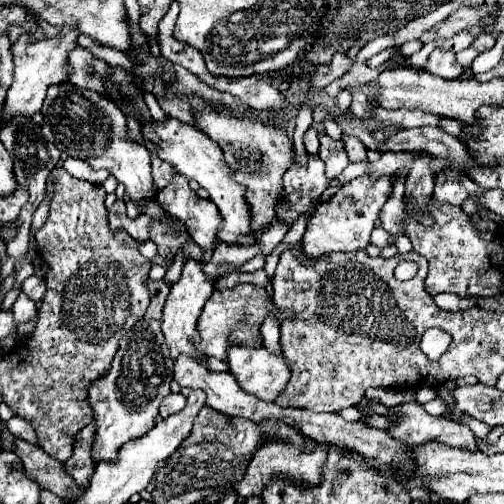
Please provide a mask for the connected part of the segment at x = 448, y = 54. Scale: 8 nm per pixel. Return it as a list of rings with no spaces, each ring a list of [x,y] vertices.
[[[436,49],[428,63],[424,65],[424,71],[430,73],[430,75],[436,75],[436,77],[442,77],[446,81],[454,81],[454,79],[460,79],[460,75],[464,73],[464,69],[458,65],[456,57],[452,51],[444,51],[444,49]]]

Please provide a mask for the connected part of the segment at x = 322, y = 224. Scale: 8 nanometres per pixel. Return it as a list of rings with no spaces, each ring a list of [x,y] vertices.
[[[358,177],[352,183],[344,185],[328,201],[320,203],[320,207],[310,217],[306,225],[306,233],[302,237],[302,253],[308,259],[316,259],[332,251],[366,249],[370,233],[374,229],[374,221],[378,219],[378,213],[382,205],[388,201],[390,193],[392,193],[392,185],[388,185],[388,181],[372,183],[368,181],[368,177]]]

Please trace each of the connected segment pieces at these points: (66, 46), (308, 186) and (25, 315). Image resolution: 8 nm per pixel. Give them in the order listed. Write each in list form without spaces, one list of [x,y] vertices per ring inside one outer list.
[[[64,29],[62,37],[44,39],[38,43],[28,43],[28,37],[20,35],[18,41],[12,45],[12,61],[14,61],[14,83],[6,93],[4,101],[4,121],[10,123],[14,117],[32,117],[42,109],[42,101],[50,85],[62,85],[68,81],[68,67],[66,55],[70,49],[76,47],[76,29]]]
[[[308,155],[306,167],[292,167],[284,175],[284,197],[276,207],[276,221],[294,223],[306,211],[316,209],[318,197],[326,187],[324,161],[318,155]]]
[[[21,293],[12,307],[12,312],[16,322],[24,323],[30,321],[36,313],[35,302],[29,300],[24,293]]]

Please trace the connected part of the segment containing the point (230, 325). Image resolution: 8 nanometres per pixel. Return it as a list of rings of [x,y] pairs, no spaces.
[[[236,285],[232,289],[214,289],[210,299],[204,305],[204,313],[200,315],[200,343],[196,347],[200,353],[227,360],[228,345],[244,345],[244,347],[258,347],[264,345],[260,325],[262,321],[272,315],[278,323],[296,317],[292,311],[280,311],[268,297],[264,287],[258,285]]]

